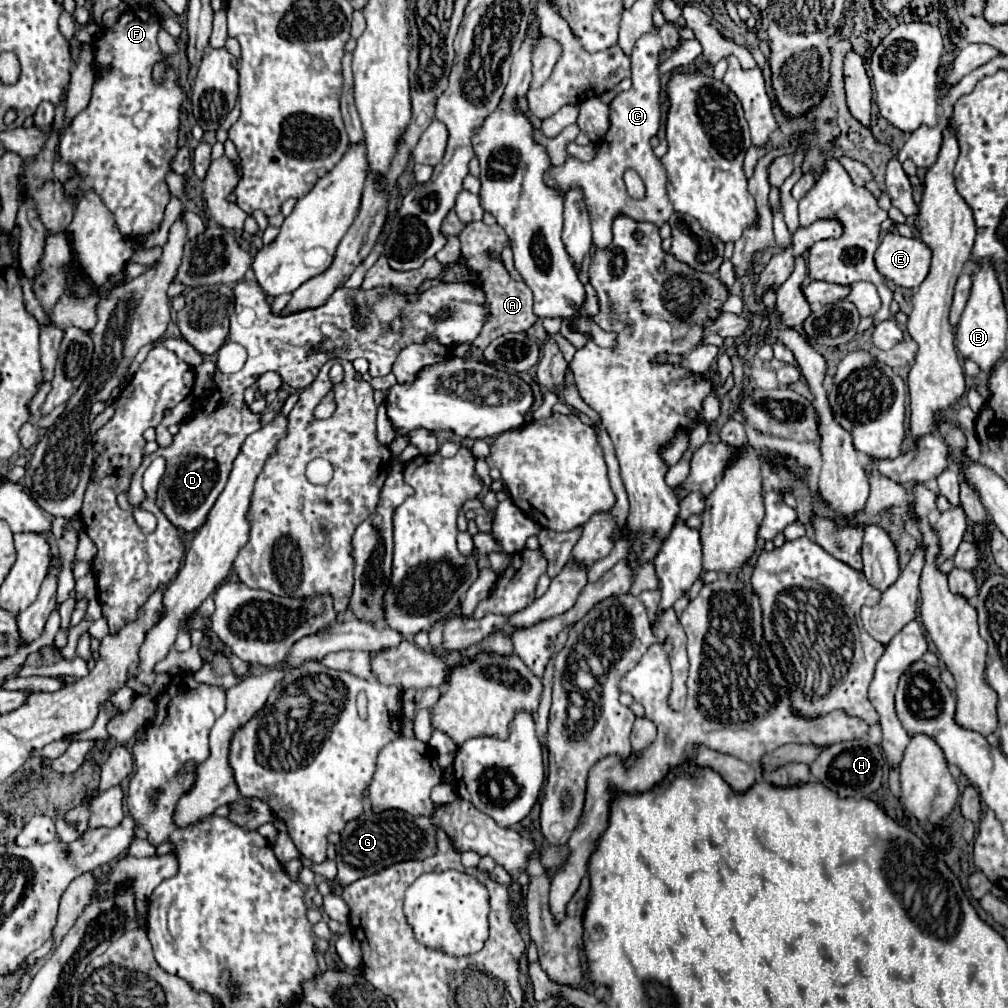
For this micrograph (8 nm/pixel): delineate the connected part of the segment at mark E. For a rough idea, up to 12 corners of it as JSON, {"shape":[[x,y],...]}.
{"shape":[[889,232],[877,252],[879,272],[901,288],[929,274],[931,248]]}

